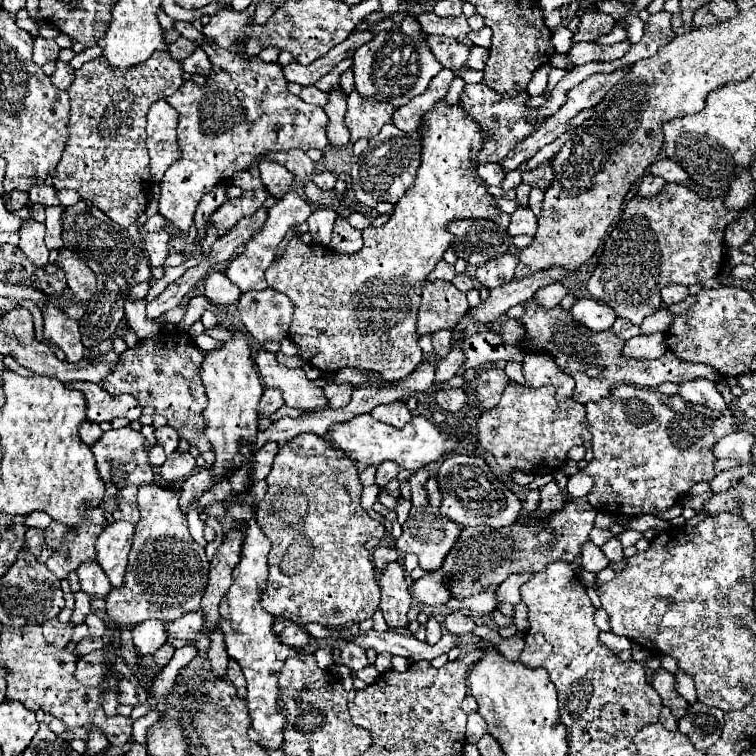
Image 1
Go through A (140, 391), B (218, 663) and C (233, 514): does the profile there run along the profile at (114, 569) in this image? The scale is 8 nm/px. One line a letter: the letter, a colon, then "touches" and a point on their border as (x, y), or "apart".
A: apart
B: apart
C: apart

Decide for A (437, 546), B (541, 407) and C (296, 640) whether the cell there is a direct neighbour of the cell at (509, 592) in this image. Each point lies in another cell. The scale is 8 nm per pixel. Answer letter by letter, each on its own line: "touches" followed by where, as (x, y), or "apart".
A: apart
B: apart
C: apart

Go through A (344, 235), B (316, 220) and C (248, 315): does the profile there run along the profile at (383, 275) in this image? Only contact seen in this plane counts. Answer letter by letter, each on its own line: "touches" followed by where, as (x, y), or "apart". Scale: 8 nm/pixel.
A: touches (348, 252)
B: touches (321, 244)
C: touches (290, 301)

